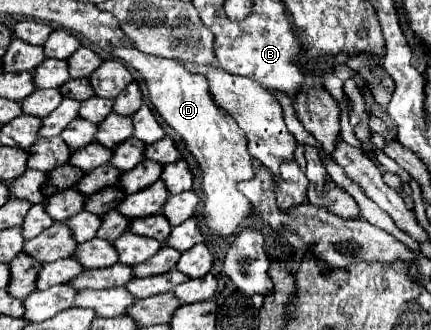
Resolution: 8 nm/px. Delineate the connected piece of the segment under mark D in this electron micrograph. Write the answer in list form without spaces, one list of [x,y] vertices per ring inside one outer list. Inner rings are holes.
[[[120,45],[120,49],[112,49],[112,55],[140,73],[140,77],[146,81],[150,103],[164,117],[164,121],[176,129],[176,133],[184,139],[188,151],[200,163],[204,173],[202,189],[206,193],[202,213],[206,215],[210,233],[224,239],[238,233],[238,229],[248,223],[252,205],[236,189],[236,183],[252,179],[252,157],[246,149],[246,137],[242,129],[212,101],[212,95],[208,93],[208,79],[198,73],[188,73],[182,61],[140,53],[136,47]]]

